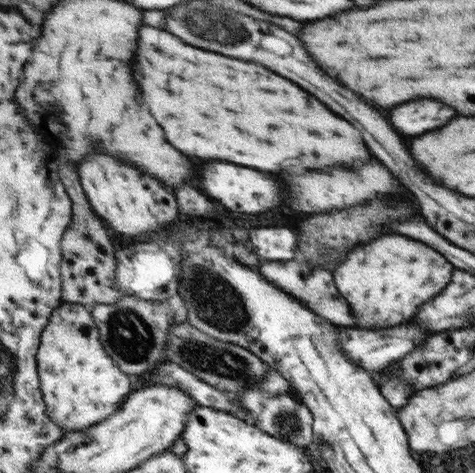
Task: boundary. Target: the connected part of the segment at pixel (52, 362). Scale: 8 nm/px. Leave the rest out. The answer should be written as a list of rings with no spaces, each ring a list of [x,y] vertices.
[[[63,302],[55,309],[47,329],[43,332],[38,351],[38,368],[42,392],[47,402],[47,414],[66,432],[87,431],[89,426],[102,422],[115,414],[133,389],[131,376],[119,368],[117,360],[107,352],[91,308],[77,303]]]

